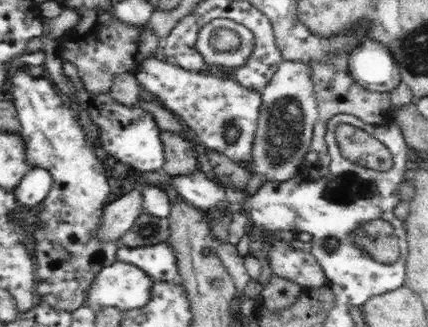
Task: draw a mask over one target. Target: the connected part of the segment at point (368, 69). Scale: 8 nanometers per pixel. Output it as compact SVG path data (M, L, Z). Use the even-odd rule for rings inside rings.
M365 39L347 59L353 78L369 90L389 92L402 81L395 57L379 40Z

